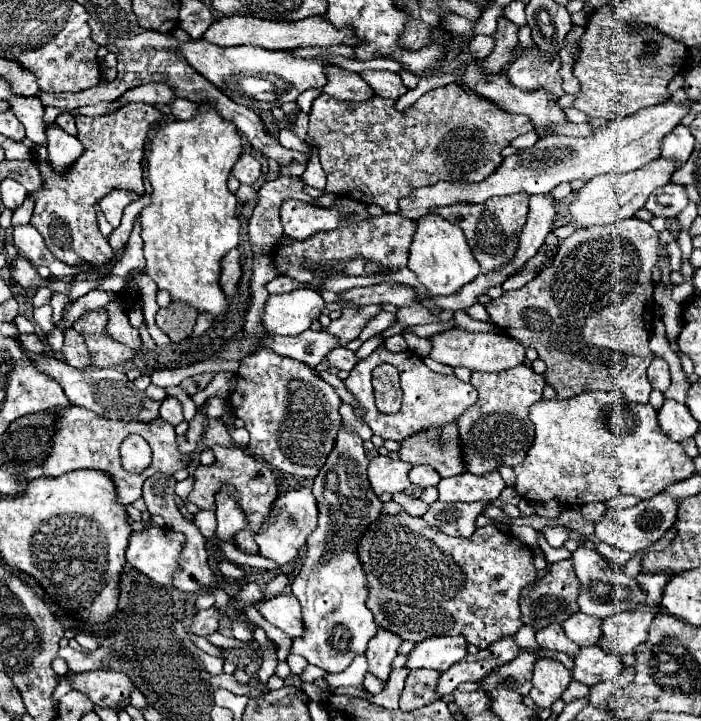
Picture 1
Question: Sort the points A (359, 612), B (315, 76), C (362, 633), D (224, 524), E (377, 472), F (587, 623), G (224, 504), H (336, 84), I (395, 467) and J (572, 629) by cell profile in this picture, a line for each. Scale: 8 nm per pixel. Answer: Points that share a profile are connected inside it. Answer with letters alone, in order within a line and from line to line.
A C
B
D G
E I
F J
H

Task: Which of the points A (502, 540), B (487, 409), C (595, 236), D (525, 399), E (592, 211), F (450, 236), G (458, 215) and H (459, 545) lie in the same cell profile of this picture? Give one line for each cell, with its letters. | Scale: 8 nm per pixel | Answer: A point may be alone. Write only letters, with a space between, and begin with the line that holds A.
A H
B D
C
E
F
G

